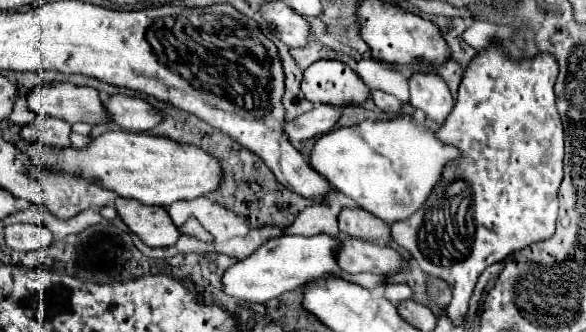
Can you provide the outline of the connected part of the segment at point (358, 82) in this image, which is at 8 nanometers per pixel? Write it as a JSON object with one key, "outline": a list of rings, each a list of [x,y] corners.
{"outline":[[[339,60],[313,62],[303,74],[301,90],[309,102],[333,106],[363,104],[371,92],[357,72]]]}

